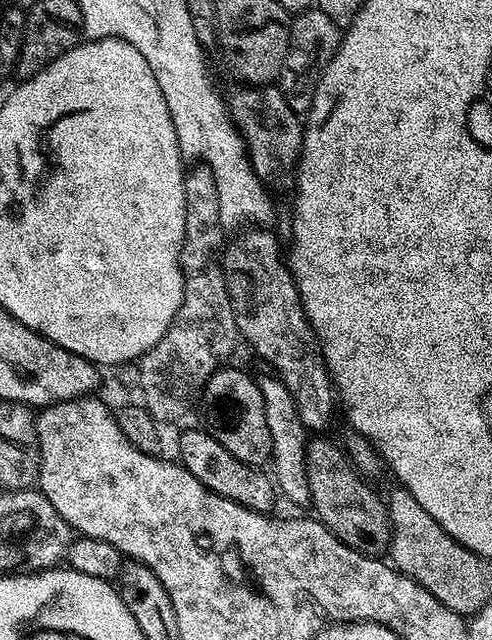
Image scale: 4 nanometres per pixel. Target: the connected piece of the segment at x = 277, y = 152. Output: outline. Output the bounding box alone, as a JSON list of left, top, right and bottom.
[228,86,303,182]

